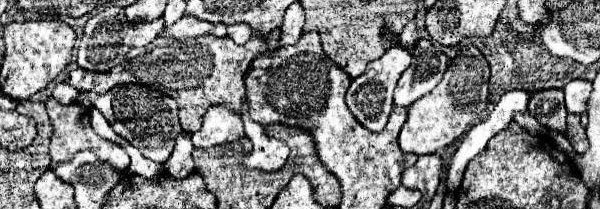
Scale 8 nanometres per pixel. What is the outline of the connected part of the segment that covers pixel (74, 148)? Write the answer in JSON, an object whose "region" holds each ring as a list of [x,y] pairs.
{"region":[[[55,98],[47,100],[45,106],[47,106],[47,112],[49,112],[51,124],[53,124],[53,136],[51,136],[51,144],[49,144],[49,152],[51,152],[53,164],[63,162],[63,160],[69,160],[77,152],[81,152],[81,150],[89,150],[89,152],[97,154],[103,162],[109,162],[117,170],[125,170],[129,166],[129,154],[121,146],[117,146],[117,144],[113,144],[113,142],[109,142],[109,140],[105,140],[105,138],[101,138],[101,136],[97,136],[93,132],[91,122],[89,122],[89,110],[87,108],[83,108],[77,102],[75,104],[69,104],[69,106],[63,106]]]}

